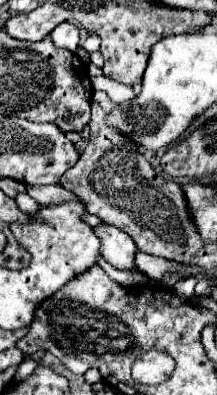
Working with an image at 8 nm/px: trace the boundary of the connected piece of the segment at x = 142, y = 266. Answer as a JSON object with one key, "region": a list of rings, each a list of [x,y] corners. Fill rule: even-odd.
{"region":[[[137,252],[135,260],[137,260],[137,270],[141,270],[151,280],[161,280],[165,272],[177,272],[187,266],[187,264],[179,264],[175,260],[167,260],[167,258],[145,254],[145,252]]]}

